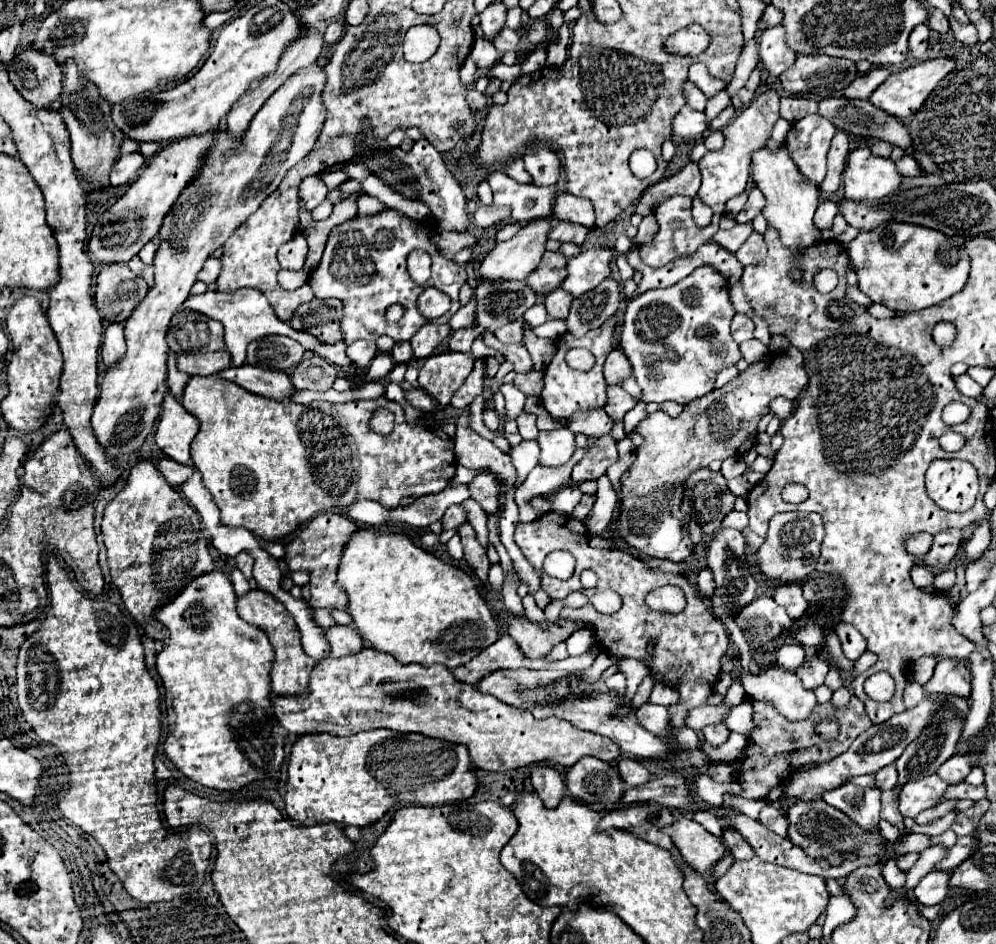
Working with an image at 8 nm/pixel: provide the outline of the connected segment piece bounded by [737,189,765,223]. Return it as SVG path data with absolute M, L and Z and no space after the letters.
M751 189L743 211L737 215L737 223L751 221L755 215L759 215L763 211L763 207L765 207L765 195L761 193L761 189Z

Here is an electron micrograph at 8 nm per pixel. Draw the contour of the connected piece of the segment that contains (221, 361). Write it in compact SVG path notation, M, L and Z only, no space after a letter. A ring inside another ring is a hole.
M225 349L215 353L199 353L199 355L181 353L177 357L177 367L187 375L213 375L231 367L231 357L229 351Z

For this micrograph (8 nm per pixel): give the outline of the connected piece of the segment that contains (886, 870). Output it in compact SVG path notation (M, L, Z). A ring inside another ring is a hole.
M899 855L891 857L891 859L883 865L883 877L885 877L887 885L893 887L893 889L901 889L901 885L905 885L905 877L907 877L905 871L899 871L899 869L897 869L897 859L899 859Z

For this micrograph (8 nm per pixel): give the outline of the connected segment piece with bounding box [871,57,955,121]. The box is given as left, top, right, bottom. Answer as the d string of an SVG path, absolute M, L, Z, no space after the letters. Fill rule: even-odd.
M939 57L939 59L927 59L927 61L919 61L915 65L909 65L901 71L895 71L893 77L889 77L885 83L881 83L873 95L871 95L871 103L877 105L879 109L883 109L885 113L895 115L899 121L907 121L909 117L915 115L915 111L925 103L925 99L929 97L929 93L937 87L937 83L955 69L955 59L953 57Z

